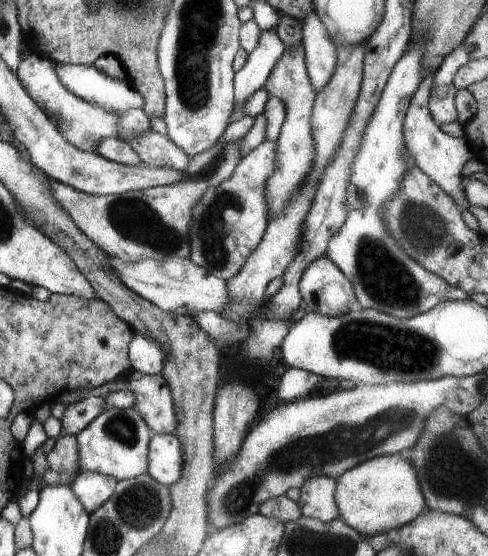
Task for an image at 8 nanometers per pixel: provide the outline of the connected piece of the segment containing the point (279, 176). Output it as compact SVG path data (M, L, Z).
M303 48L297 50L283 50L277 62L273 65L265 84L262 86L268 96L279 98L285 105L285 118L280 126L275 148L275 170L269 174L265 182L265 198L267 198L267 222L271 222L287 204L287 198L293 194L293 190L299 188L303 178L309 174L313 166L313 138L311 138L311 108L316 93L311 88L311 82L307 78Z

